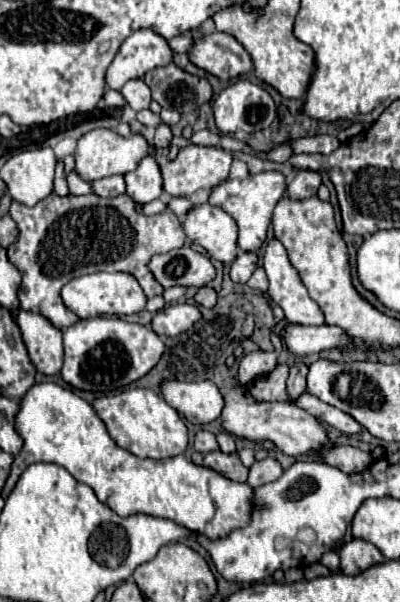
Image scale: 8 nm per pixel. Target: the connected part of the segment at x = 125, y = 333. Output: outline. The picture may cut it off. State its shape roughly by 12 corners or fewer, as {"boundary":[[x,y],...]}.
{"boundary":[[119,318],[63,330],[61,376],[119,394],[149,374],[163,340]]}

